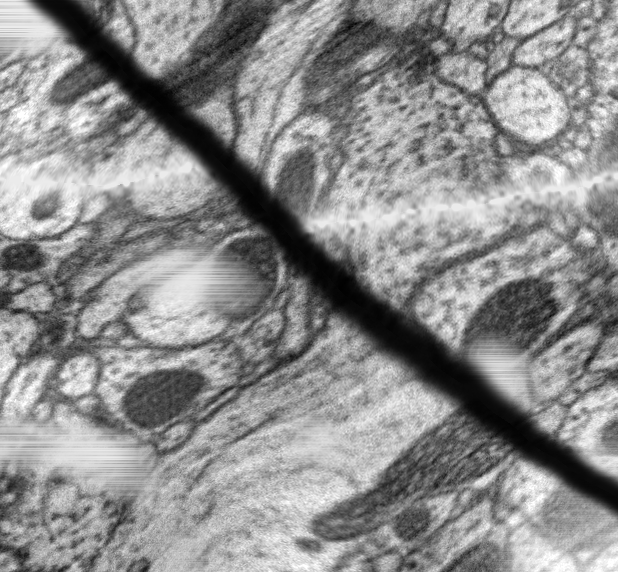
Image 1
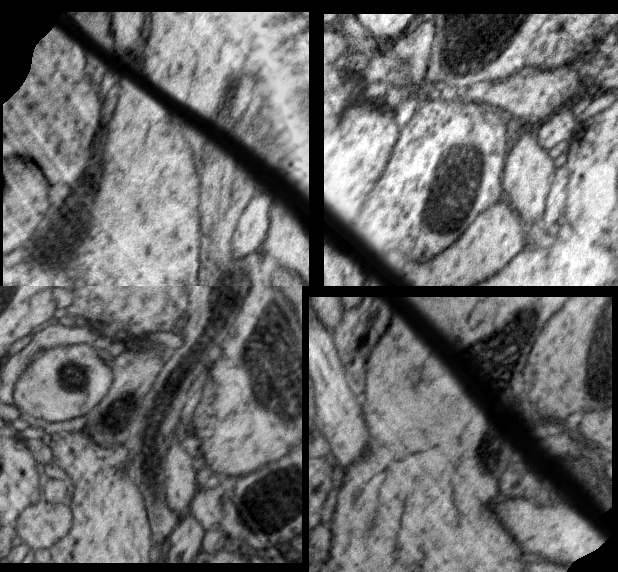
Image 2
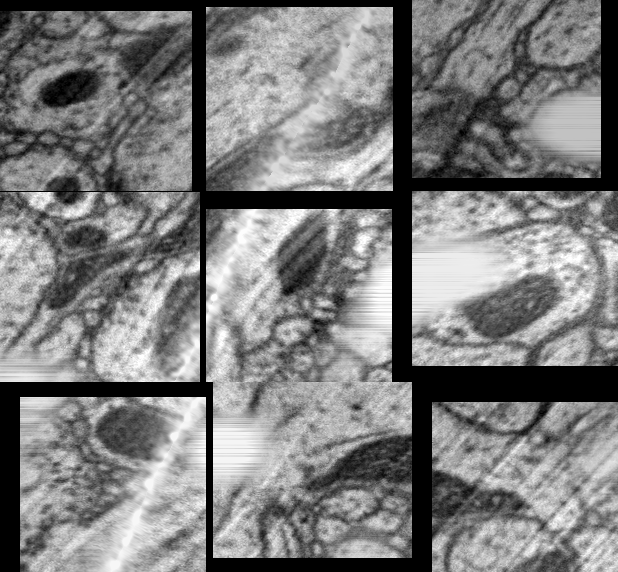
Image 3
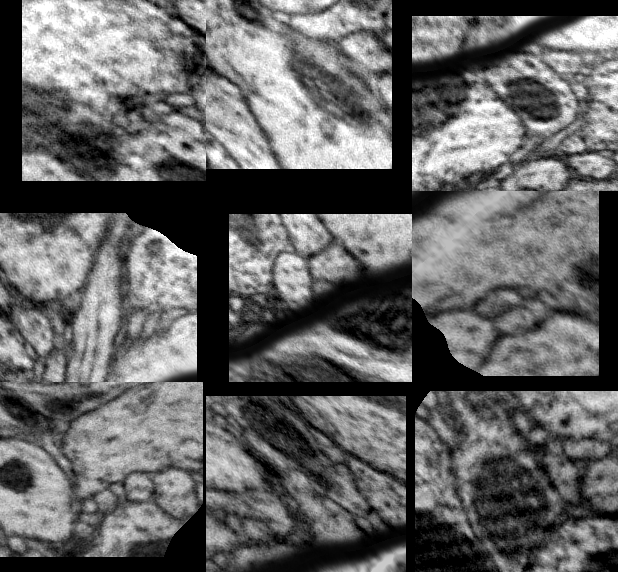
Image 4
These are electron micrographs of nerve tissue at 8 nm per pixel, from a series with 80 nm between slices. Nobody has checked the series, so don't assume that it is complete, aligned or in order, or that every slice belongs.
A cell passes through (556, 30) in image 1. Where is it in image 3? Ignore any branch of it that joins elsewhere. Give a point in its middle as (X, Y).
(548, 81)

